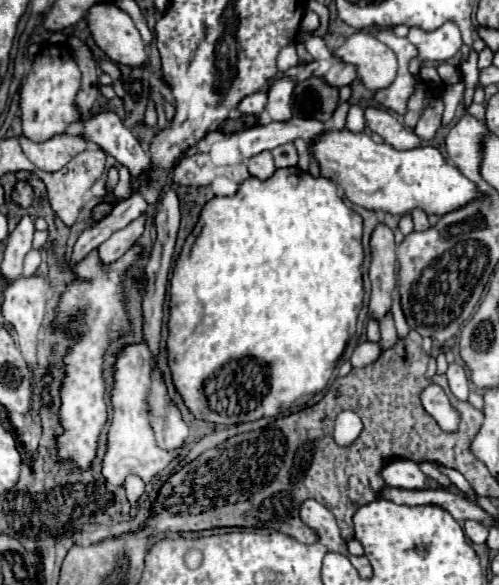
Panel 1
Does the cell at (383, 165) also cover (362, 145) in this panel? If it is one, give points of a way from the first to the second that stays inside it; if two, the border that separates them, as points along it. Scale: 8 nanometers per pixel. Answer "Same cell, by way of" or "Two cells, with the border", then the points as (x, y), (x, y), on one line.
Same cell, by way of (374, 156)

